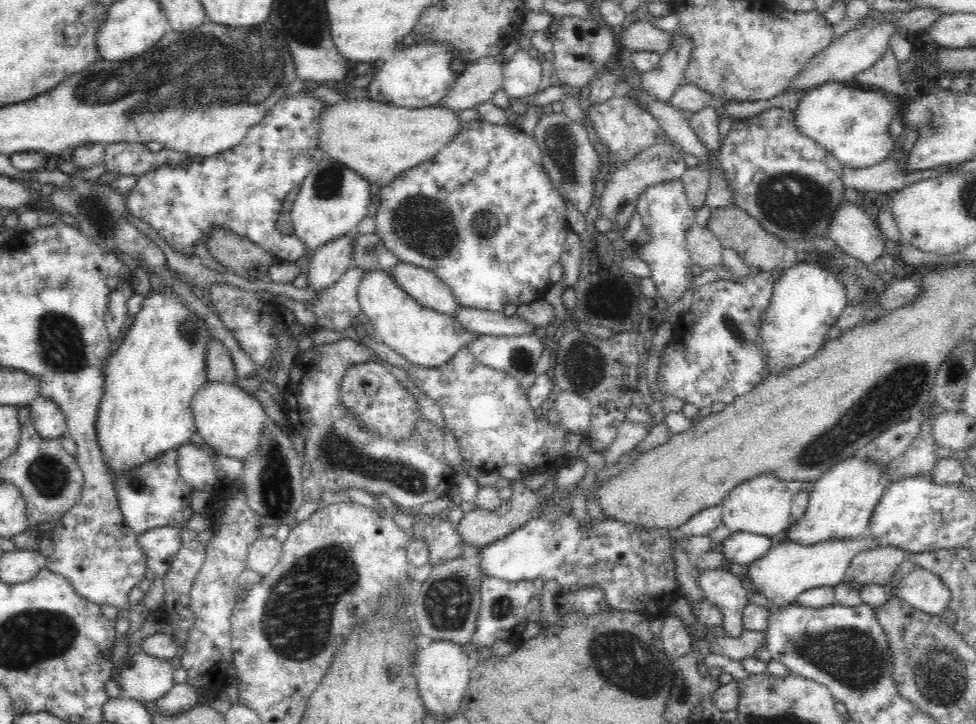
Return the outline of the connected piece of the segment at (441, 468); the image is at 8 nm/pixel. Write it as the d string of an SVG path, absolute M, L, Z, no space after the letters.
M348 337L330 344L314 344L311 351L295 358L289 381L282 390L282 408L292 432L304 438L303 460L311 468L310 476L303 482L304 501L320 503L324 490L344 492L357 488L374 496L385 494L402 512L406 508L418 509L442 497L455 483L456 471L446 460L440 428L424 416L407 439L392 441L368 431L362 419L342 405L342 378L352 366L369 361L378 363L378 356L362 341Z

